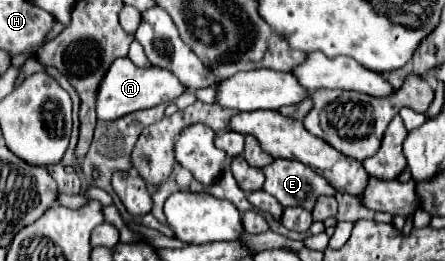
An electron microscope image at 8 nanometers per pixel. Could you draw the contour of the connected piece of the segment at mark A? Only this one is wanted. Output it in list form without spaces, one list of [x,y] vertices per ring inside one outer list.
[[[116,58],[110,66],[110,70],[104,74],[100,86],[98,86],[98,98],[96,98],[96,116],[100,120],[118,120],[130,112],[154,108],[158,104],[172,102],[176,96],[186,92],[186,88],[178,82],[174,74],[168,70],[162,70],[158,66],[150,68],[136,68],[130,58]]]

